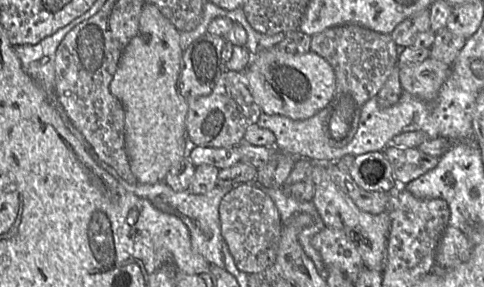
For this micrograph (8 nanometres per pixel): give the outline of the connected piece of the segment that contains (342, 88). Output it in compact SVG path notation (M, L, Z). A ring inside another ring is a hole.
M345 24L325 29L312 37L310 51L326 59L334 69L336 76L336 92L328 104L330 113L326 117L324 133L329 145L335 149L349 144L354 138L360 121L364 104L377 96L387 79L398 65L401 48L392 39L391 34L383 34L358 24Z

